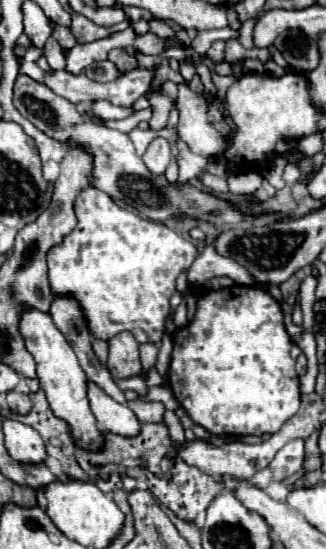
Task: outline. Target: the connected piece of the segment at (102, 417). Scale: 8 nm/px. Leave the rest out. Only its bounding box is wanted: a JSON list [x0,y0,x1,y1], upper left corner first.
[89,383,141,437]

